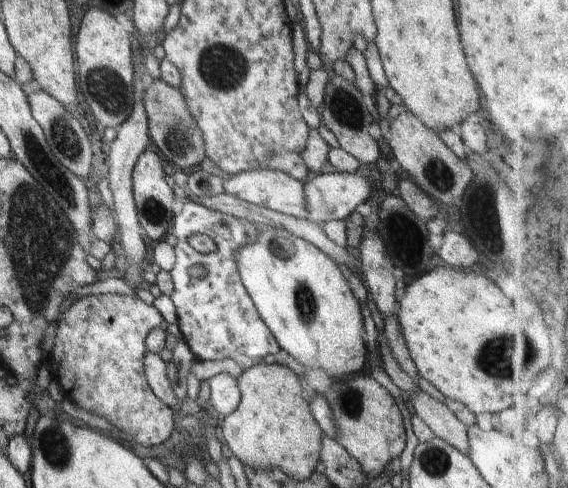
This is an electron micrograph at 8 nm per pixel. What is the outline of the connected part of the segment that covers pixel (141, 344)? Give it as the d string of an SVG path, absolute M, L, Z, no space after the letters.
M89 294L75 300L68 308L60 314L54 346L48 353L51 354L52 379L59 383L71 403L107 419L116 429L123 431L125 435L131 435L134 445L151 447L165 443L175 431L175 411L157 399L151 391L143 361L147 355L145 339L152 329L159 327L164 320L163 316L154 305L143 302L137 294Z

